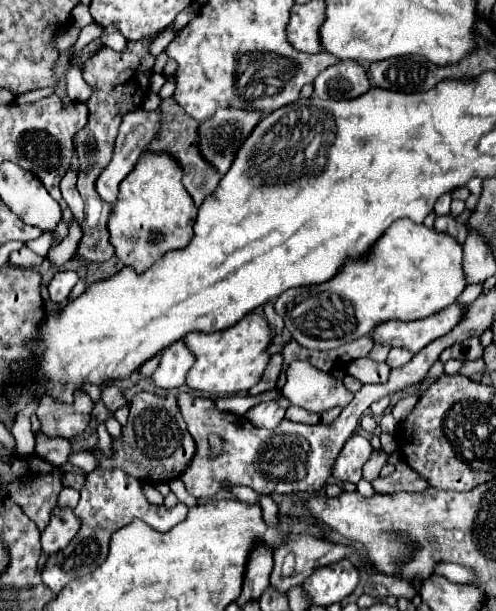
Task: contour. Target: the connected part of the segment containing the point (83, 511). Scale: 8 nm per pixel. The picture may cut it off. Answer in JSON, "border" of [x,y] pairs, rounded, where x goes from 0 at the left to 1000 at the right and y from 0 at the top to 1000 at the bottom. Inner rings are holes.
{"border":[[[192,768],[188,774],[175,777],[175,791],[163,800],[155,840],[167,849],[163,869],[131,899],[123,899],[123,905],[99,908],[99,915],[83,935],[87,954],[107,971],[119,971],[147,948],[159,948],[163,941],[192,935],[212,918],[216,899],[220,899],[220,882],[224,882],[228,869],[240,869],[244,863],[252,863],[268,849],[288,849],[308,866],[337,869],[373,849],[377,827],[357,823],[349,833],[333,833],[329,827],[296,823],[292,810],[284,804],[284,787],[276,787],[272,781],[260,781],[244,768],[216,768],[216,771]]]}

